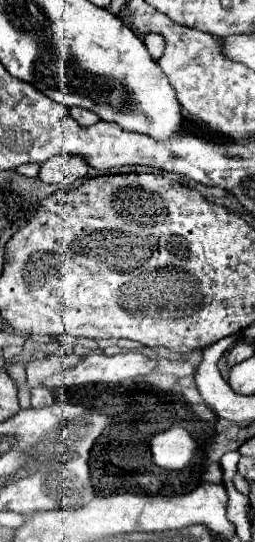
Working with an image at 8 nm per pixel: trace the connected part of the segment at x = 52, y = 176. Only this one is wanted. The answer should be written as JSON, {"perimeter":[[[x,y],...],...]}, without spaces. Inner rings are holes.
{"perimeter":[[[58,155],[58,157],[52,157],[46,163],[42,163],[38,177],[50,185],[72,187],[86,177],[86,171],[88,171],[88,165],[86,165],[86,161],[82,161],[82,157]]]}

